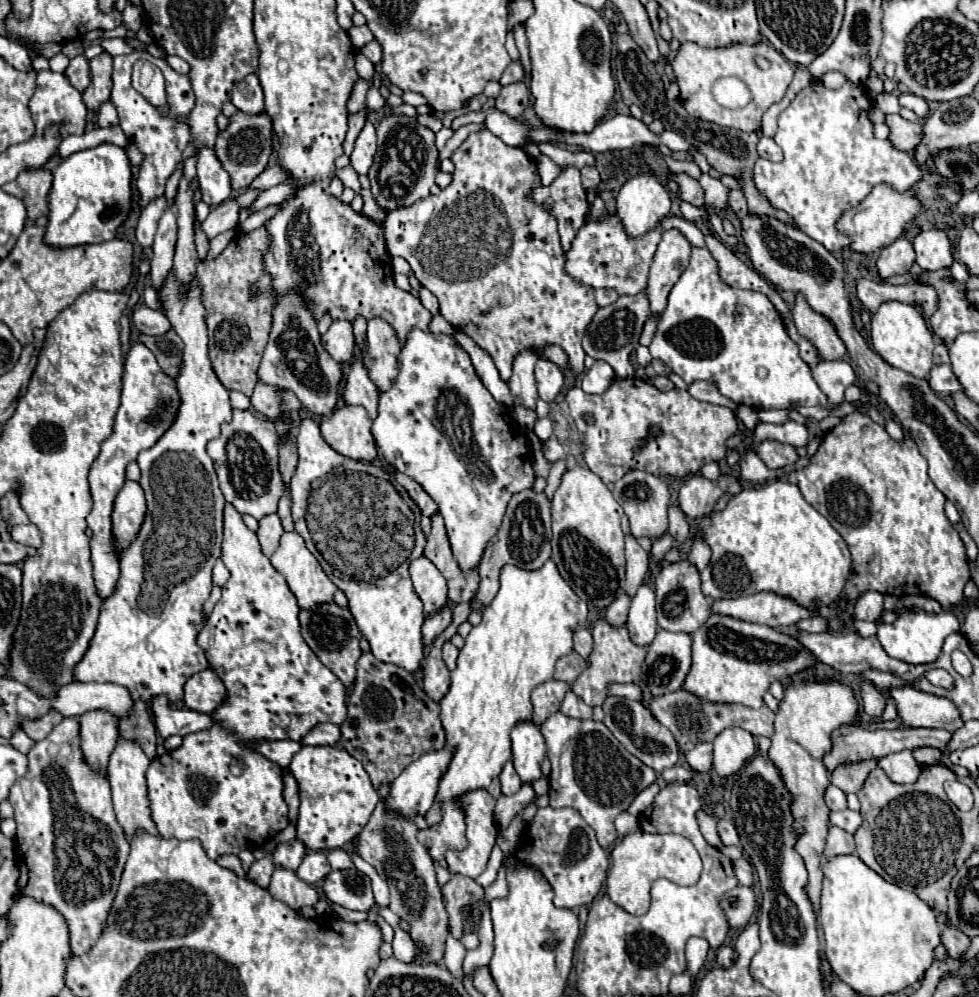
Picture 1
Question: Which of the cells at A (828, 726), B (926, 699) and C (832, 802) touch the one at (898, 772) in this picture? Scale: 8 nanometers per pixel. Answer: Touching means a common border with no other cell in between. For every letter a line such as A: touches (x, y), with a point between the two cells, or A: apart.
A: apart
B: apart
C: apart

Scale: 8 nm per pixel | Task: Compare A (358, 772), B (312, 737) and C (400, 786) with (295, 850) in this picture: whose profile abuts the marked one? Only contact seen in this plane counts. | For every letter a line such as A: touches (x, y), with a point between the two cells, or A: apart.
A: touches (302, 842)
B: apart
C: apart

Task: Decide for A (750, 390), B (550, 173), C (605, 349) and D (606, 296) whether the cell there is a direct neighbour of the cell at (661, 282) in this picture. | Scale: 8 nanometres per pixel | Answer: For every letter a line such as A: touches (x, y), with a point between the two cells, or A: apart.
A: touches (668, 295)
B: apart
C: touches (647, 318)
D: apart

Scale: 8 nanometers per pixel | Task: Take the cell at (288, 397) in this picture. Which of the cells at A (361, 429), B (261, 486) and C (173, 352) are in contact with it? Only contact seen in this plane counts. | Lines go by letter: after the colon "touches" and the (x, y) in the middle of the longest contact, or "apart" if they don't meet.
A: apart
B: touches (262, 415)
C: apart

